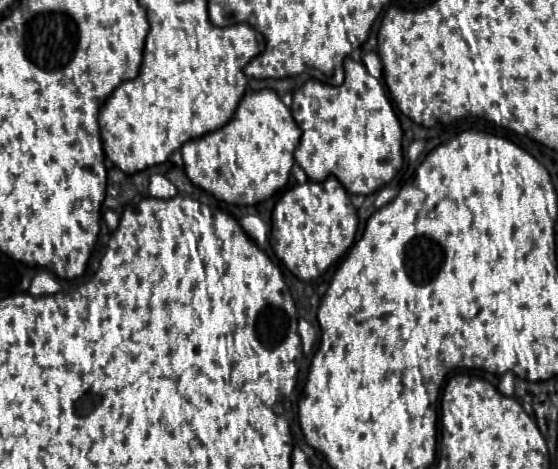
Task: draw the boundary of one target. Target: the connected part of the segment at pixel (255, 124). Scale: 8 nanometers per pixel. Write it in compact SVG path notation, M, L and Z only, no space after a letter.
M263 89L257 93L245 93L241 99L233 119L215 133L207 133L205 137L187 141L181 149L185 161L185 173L193 185L209 191L217 199L231 205L257 205L275 193L279 193L291 175L291 167L295 163L293 153L299 145L301 131L291 117L291 111L283 105L279 95L273 89Z

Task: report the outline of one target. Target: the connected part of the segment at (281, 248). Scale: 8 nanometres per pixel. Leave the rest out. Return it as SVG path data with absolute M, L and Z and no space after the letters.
M333 177L321 183L307 181L291 187L273 209L271 247L285 267L301 281L313 281L335 265L353 247L355 233L357 209L351 205L343 185Z

